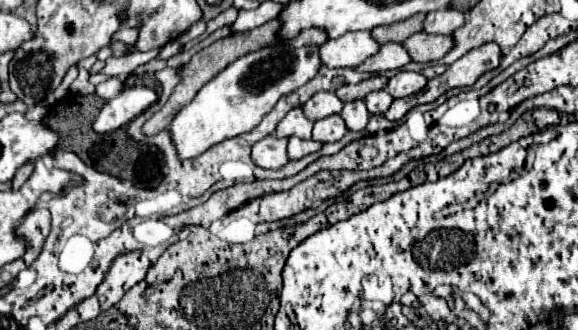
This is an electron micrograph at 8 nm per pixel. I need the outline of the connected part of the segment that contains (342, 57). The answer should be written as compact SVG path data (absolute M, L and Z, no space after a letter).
M347 32L319 46L321 62L327 68L357 68L379 50L369 32Z

